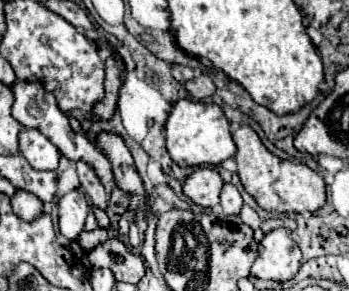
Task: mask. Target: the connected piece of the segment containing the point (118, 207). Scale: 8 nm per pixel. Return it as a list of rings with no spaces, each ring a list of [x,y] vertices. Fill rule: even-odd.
[[[116,188],[112,194],[110,194],[110,204],[108,204],[108,214],[124,214],[130,206],[130,194],[128,192],[122,192],[120,188]]]

